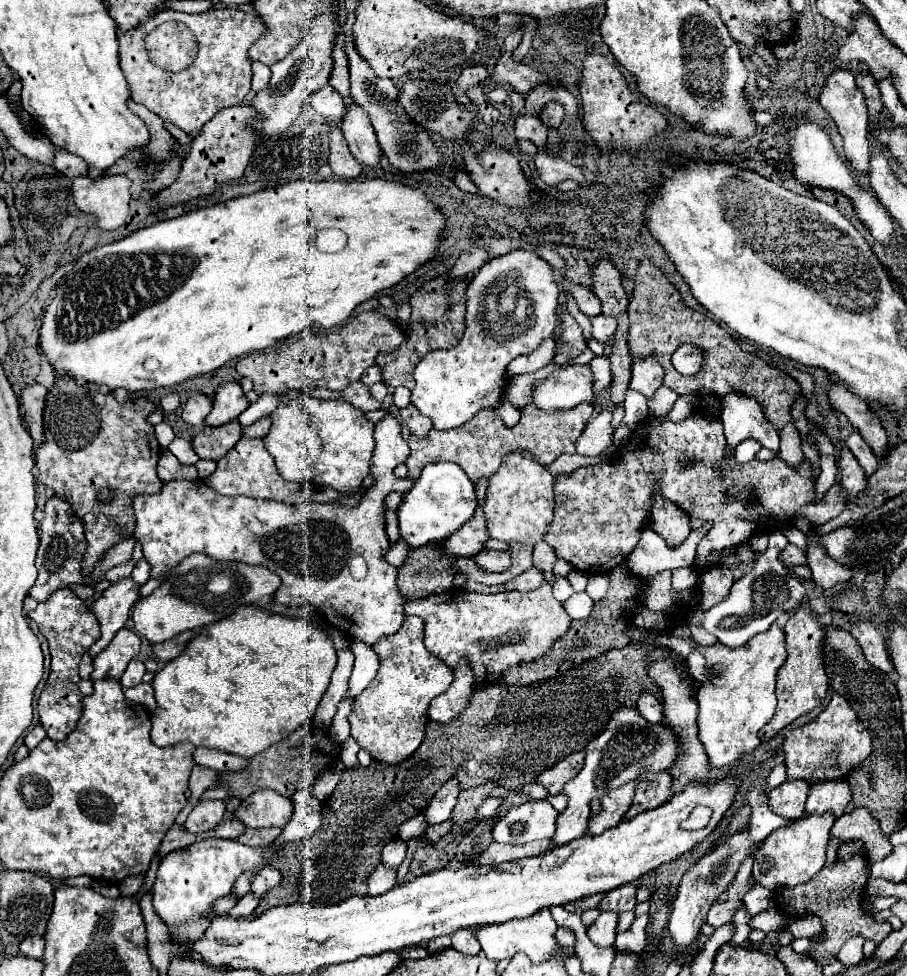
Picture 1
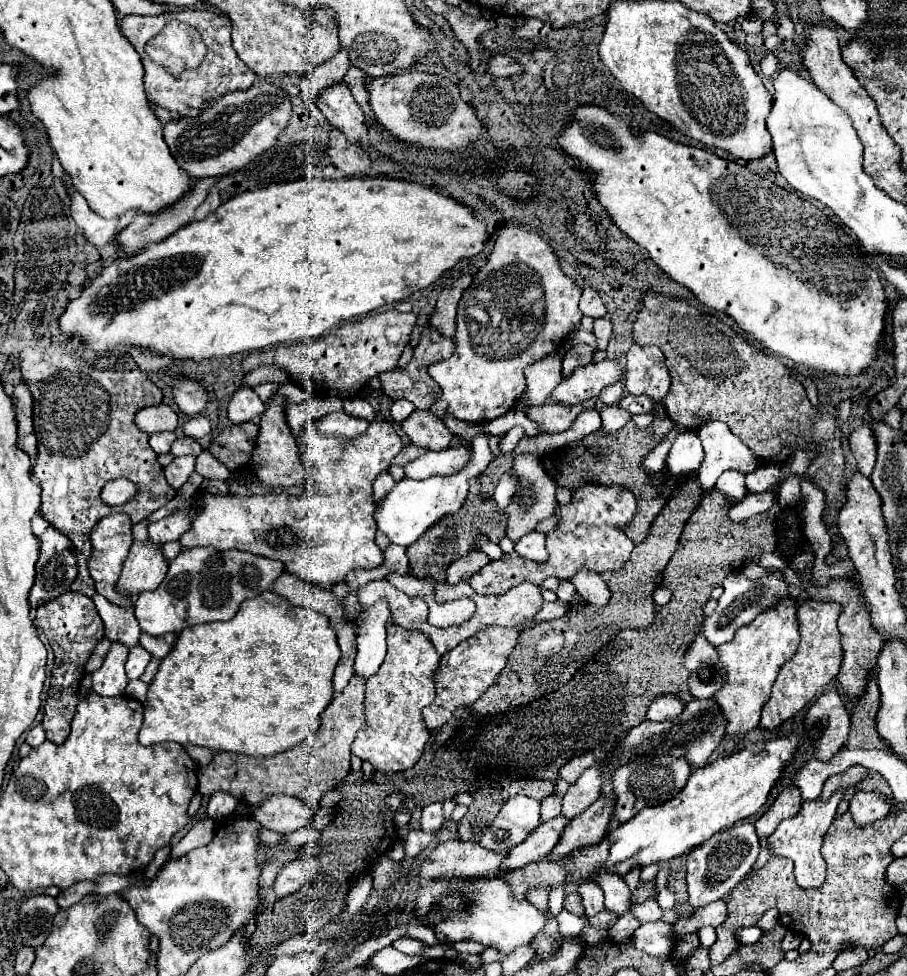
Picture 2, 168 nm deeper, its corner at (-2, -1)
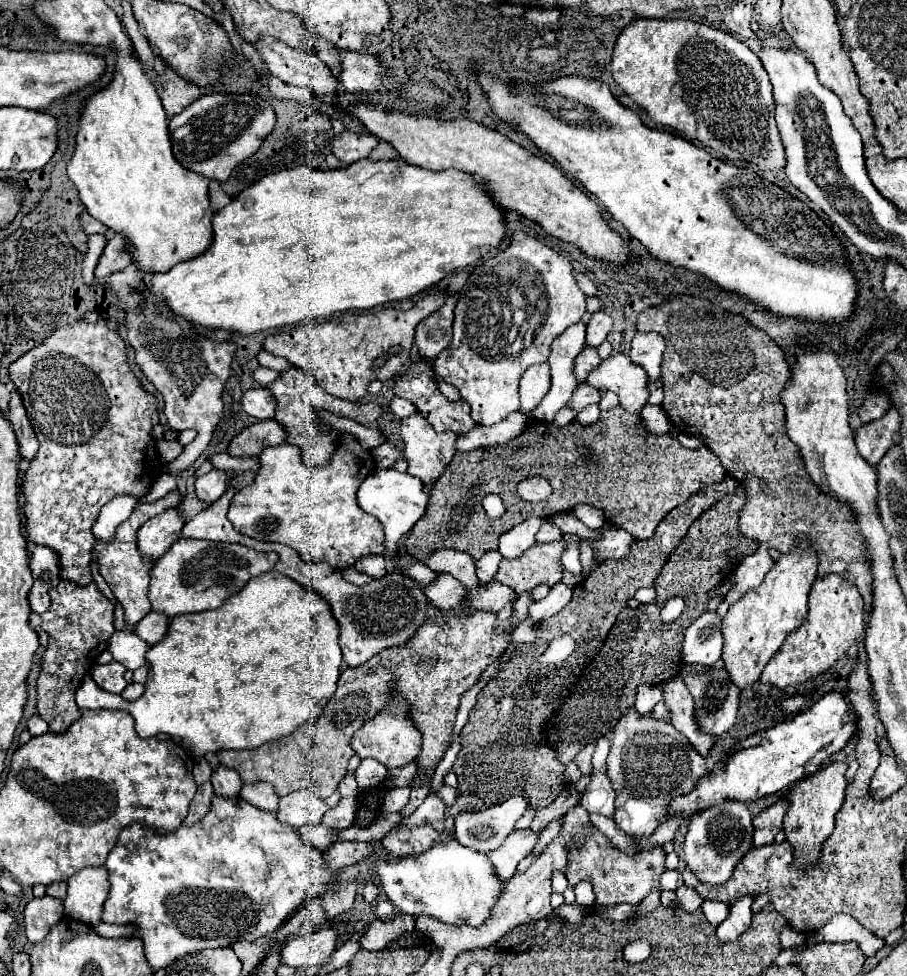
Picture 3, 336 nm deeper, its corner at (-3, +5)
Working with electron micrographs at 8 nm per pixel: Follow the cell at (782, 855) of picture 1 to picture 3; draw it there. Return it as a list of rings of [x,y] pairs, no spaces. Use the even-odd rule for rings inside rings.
[[[831,763],[825,769],[813,773],[811,777],[799,781],[789,791],[791,807],[783,819],[783,831],[785,831],[785,839],[793,847],[797,869],[807,869],[817,865],[819,853],[823,849],[823,841],[833,833],[835,815],[839,813],[845,799],[845,787],[847,787],[845,771],[847,771],[847,763]]]

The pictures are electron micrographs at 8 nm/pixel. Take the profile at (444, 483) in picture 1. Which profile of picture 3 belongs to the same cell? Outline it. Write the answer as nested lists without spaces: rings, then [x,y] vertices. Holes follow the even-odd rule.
[[[377,469],[373,471],[359,487],[357,491],[357,503],[363,511],[375,515],[383,529],[385,529],[385,561],[387,561],[387,575],[395,573],[395,557],[399,551],[399,539],[405,537],[415,523],[425,515],[427,503],[429,503],[429,487],[423,485],[421,479],[409,475],[409,473],[399,473],[395,469]]]

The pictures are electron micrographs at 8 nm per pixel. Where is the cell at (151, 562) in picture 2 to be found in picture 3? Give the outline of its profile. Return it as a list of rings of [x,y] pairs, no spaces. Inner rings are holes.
[[[167,509],[165,513],[149,519],[137,531],[139,553],[149,561],[157,561],[181,537],[183,525],[185,523],[175,509]]]

